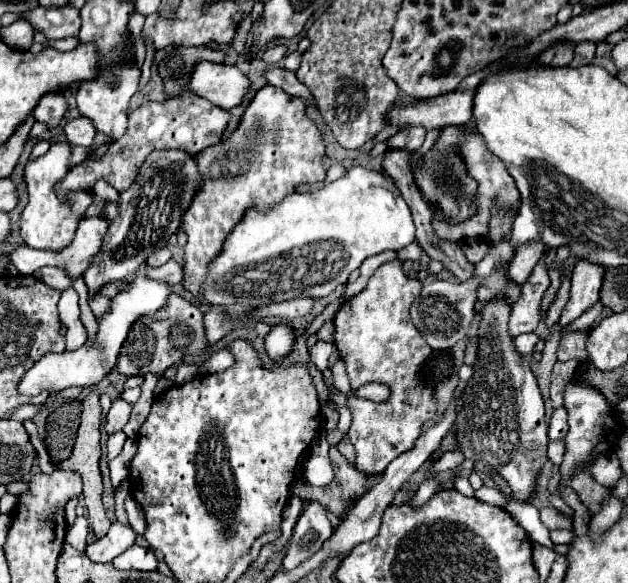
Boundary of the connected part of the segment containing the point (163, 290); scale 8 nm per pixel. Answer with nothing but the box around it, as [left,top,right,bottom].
[17,274,179,396]

